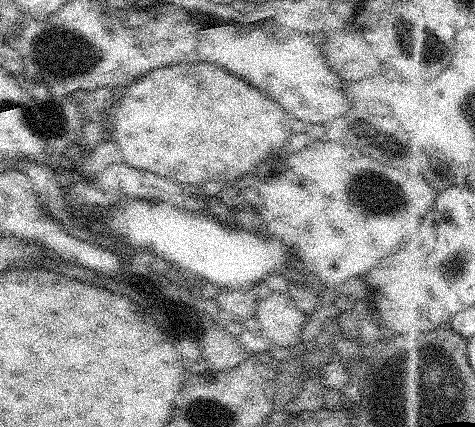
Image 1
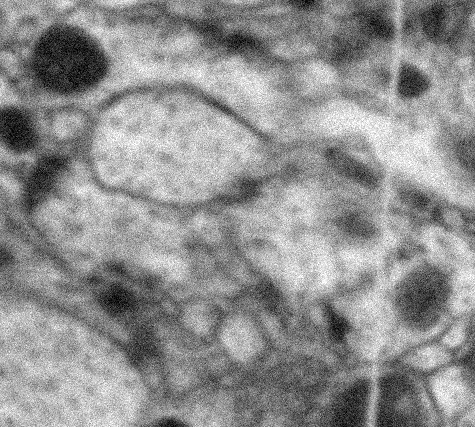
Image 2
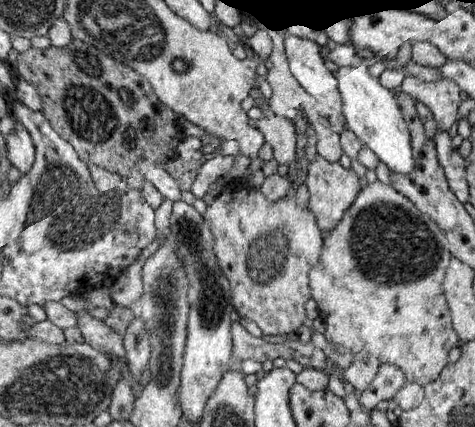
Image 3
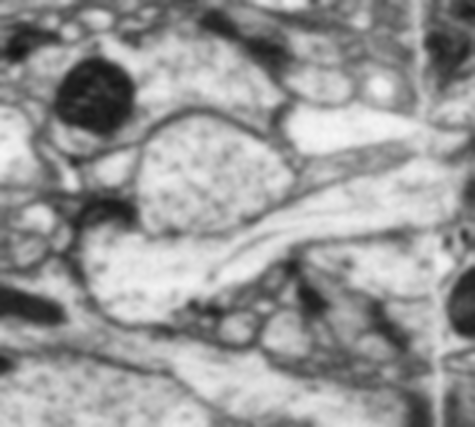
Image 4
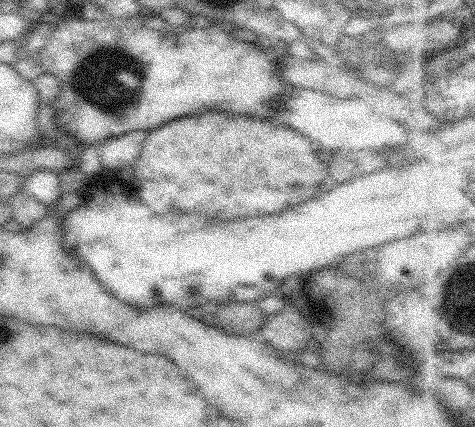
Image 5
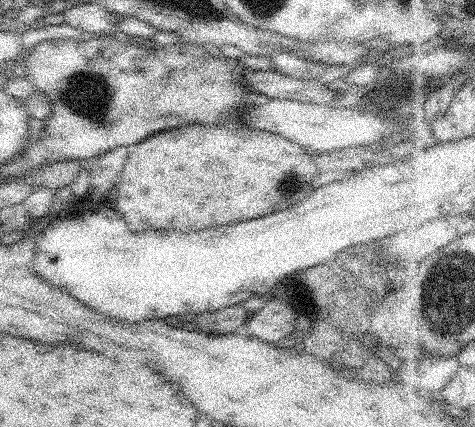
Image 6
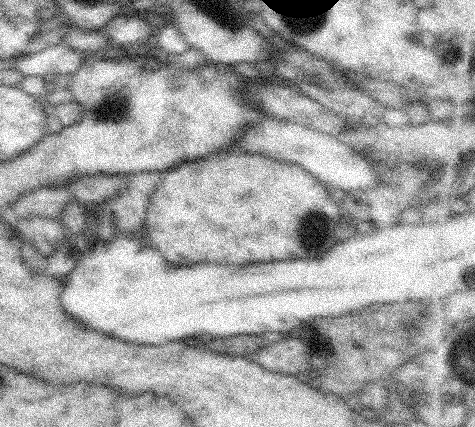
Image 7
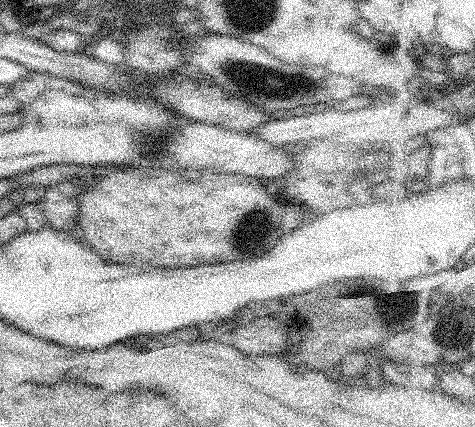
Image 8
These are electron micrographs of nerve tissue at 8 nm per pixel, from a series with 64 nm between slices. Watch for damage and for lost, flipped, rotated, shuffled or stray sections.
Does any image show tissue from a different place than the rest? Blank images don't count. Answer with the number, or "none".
3

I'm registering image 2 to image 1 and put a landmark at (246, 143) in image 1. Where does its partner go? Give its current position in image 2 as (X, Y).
(218, 167)

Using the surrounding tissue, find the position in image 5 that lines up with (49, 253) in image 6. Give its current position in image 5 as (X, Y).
(67, 242)

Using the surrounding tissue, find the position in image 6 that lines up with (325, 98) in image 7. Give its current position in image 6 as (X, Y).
(297, 73)

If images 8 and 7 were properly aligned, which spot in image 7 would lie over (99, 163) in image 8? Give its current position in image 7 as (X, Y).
(156, 166)

